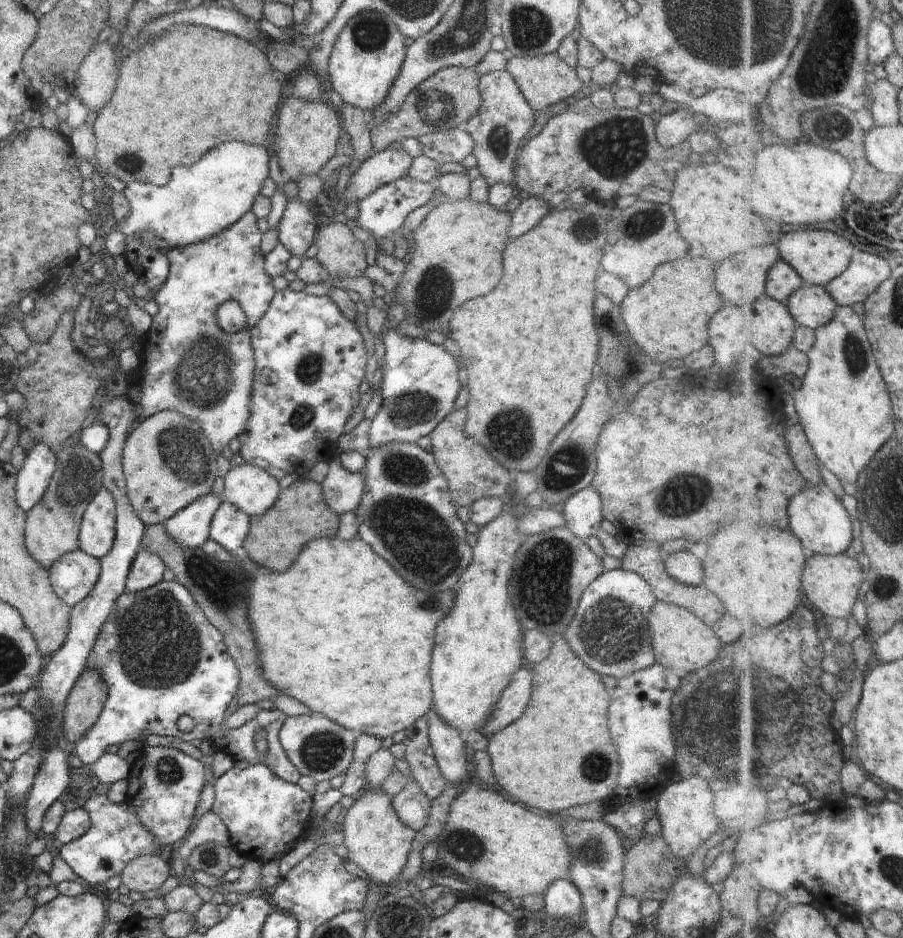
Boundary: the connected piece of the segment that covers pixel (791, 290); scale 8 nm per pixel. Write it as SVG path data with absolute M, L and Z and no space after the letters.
M788 261L776 264L767 280L767 294L783 303L788 303L791 296L806 285L803 276Z

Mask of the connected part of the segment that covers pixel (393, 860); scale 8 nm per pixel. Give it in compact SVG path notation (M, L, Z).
M364 789L355 798L345 817L340 819L340 829L345 838L343 844L348 847L350 860L365 872L368 882L378 883L380 889L400 882L401 870L417 833L399 819L391 798L383 789Z

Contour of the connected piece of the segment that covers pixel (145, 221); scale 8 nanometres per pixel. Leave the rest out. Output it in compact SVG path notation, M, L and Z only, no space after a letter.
M226 142L206 152L194 166L178 166L172 170L172 180L164 186L129 182L122 192L128 199L130 214L116 223L116 230L126 237L126 249L122 254L126 263L122 268L133 270L138 280L146 282L150 290L162 286L169 273L167 256L154 245L139 241L137 233L155 233L168 249L202 242L227 229L251 211L268 177L269 154L266 147L245 142Z

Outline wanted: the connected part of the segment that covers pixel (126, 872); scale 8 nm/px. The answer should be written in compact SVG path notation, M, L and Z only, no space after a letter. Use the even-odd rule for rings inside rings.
M161 853L136 857L124 867L121 882L136 892L159 890L170 876L169 865L169 856Z

